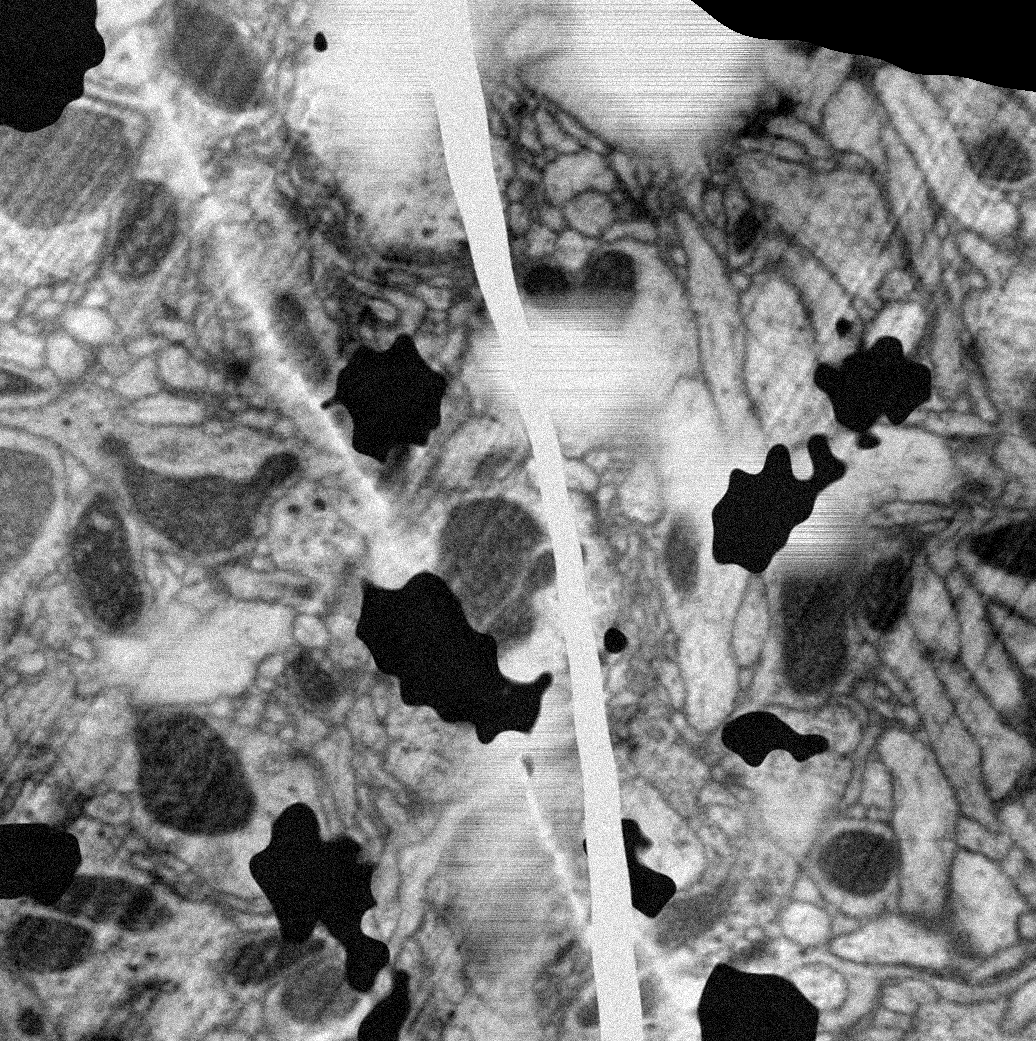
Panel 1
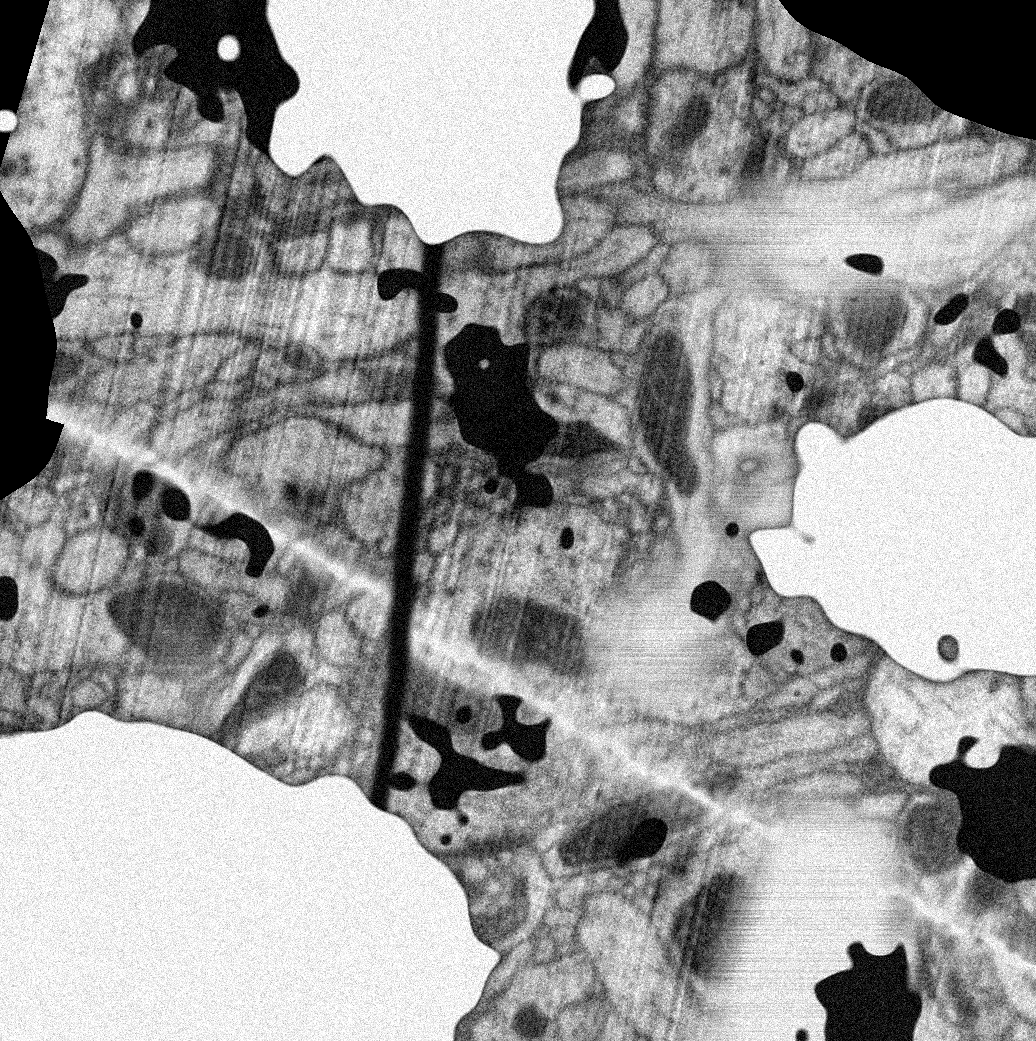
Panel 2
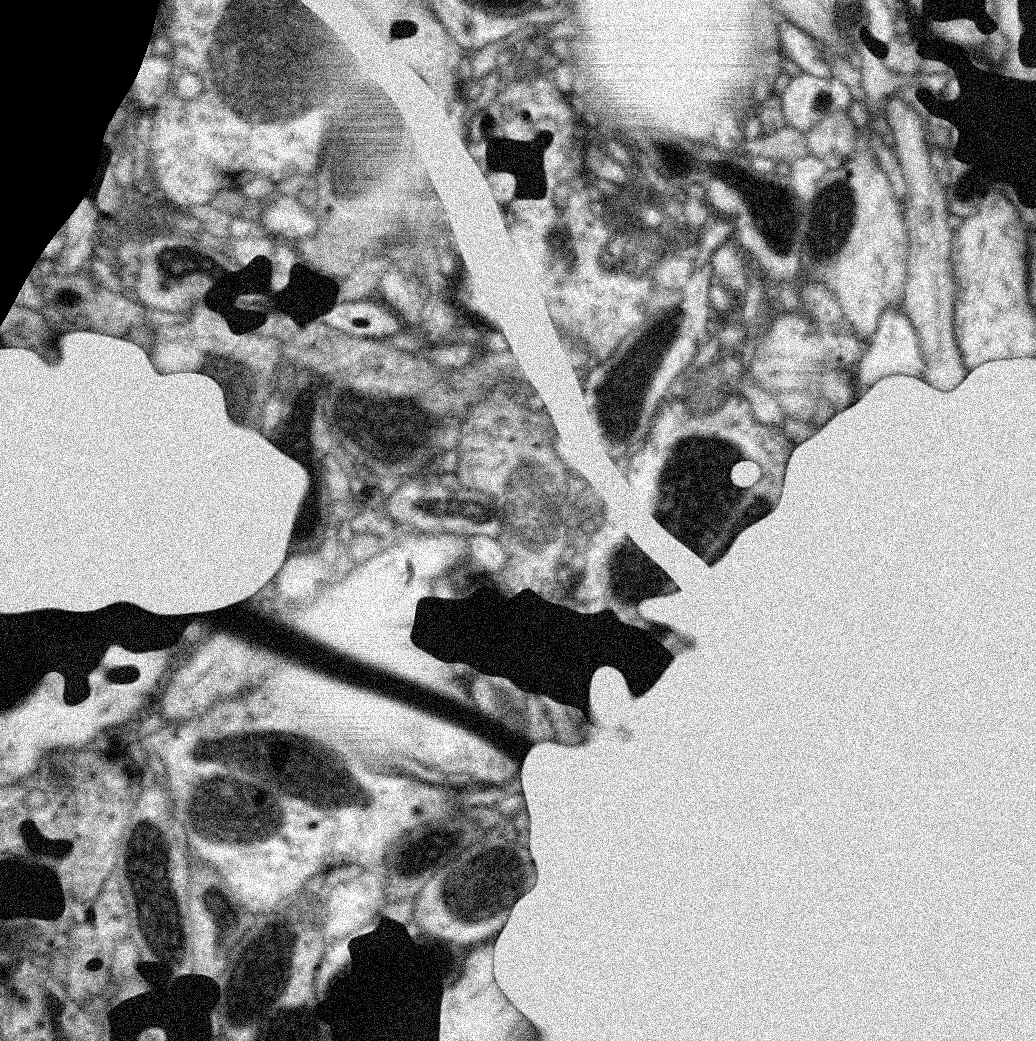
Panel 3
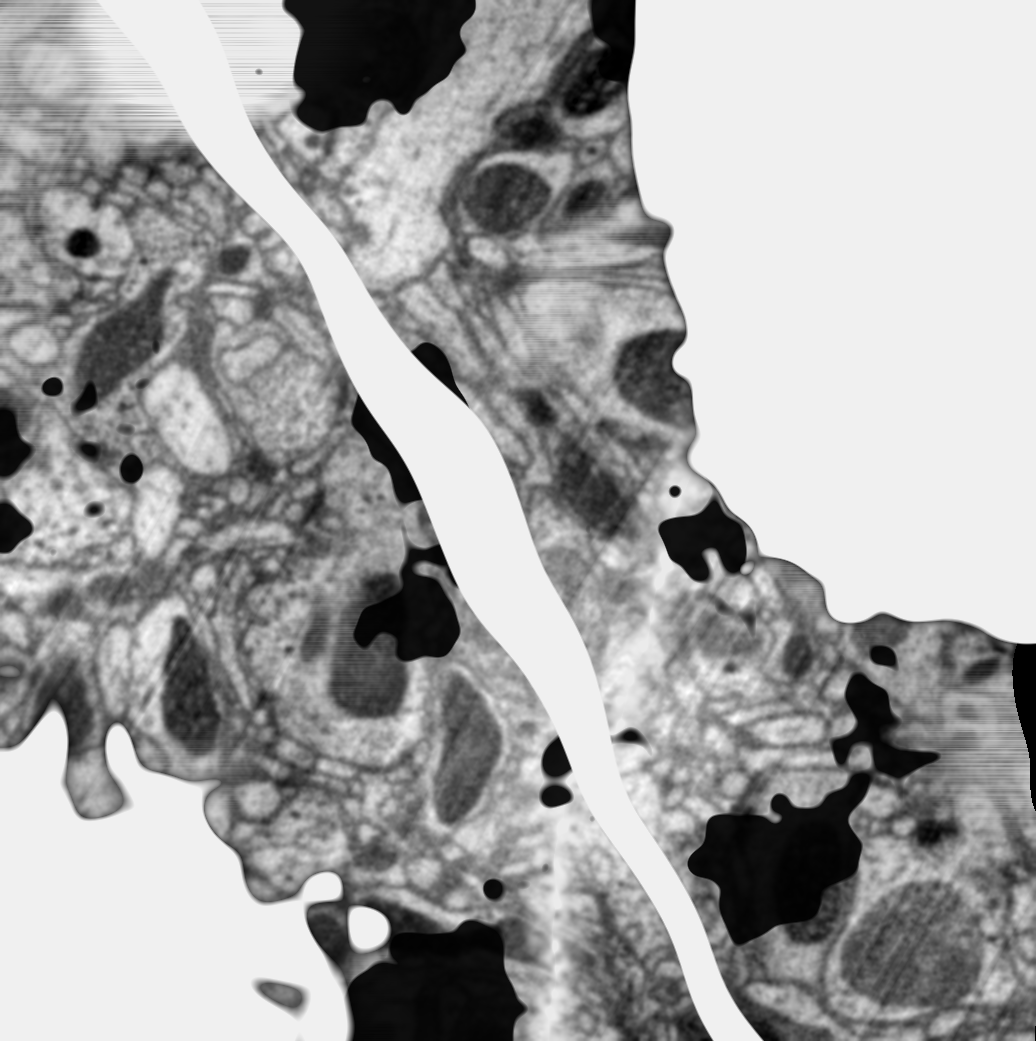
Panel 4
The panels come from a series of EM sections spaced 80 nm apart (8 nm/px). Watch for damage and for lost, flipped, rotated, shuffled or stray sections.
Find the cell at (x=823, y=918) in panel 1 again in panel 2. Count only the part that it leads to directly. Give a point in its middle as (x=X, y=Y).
(x=932, y=387)

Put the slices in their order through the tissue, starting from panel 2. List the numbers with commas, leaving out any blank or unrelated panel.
2, 4, 3, 1

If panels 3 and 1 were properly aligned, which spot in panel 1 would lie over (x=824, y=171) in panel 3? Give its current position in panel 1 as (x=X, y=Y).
(x=591, y=244)

